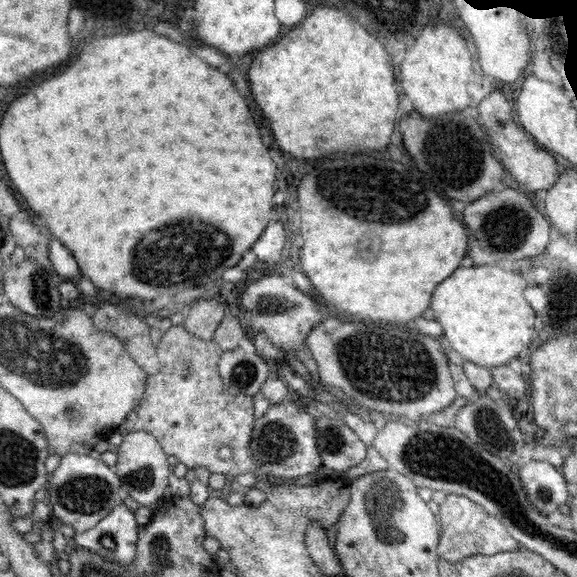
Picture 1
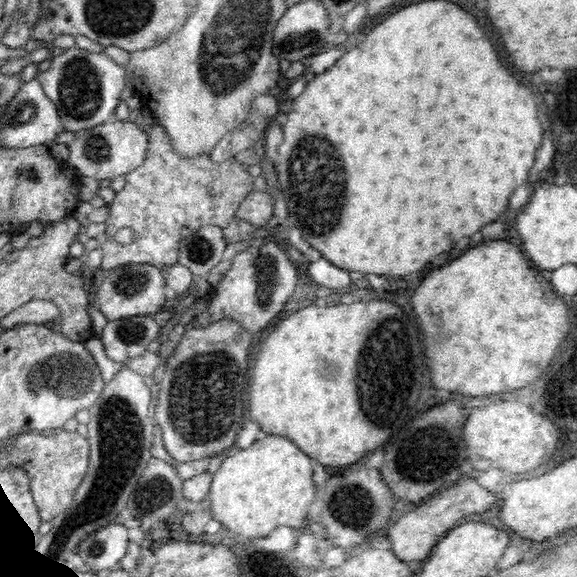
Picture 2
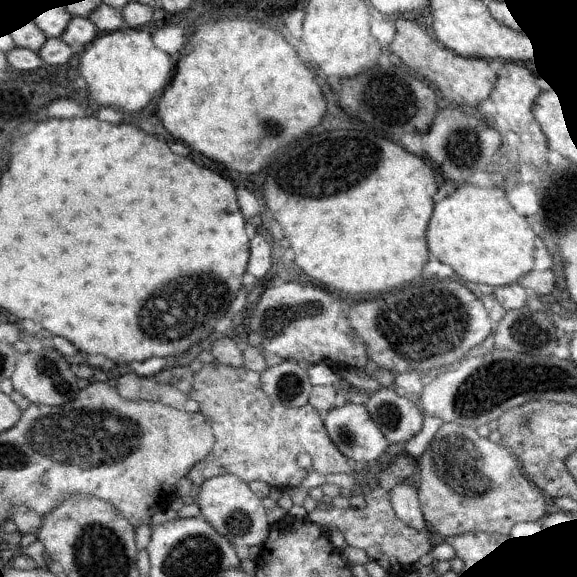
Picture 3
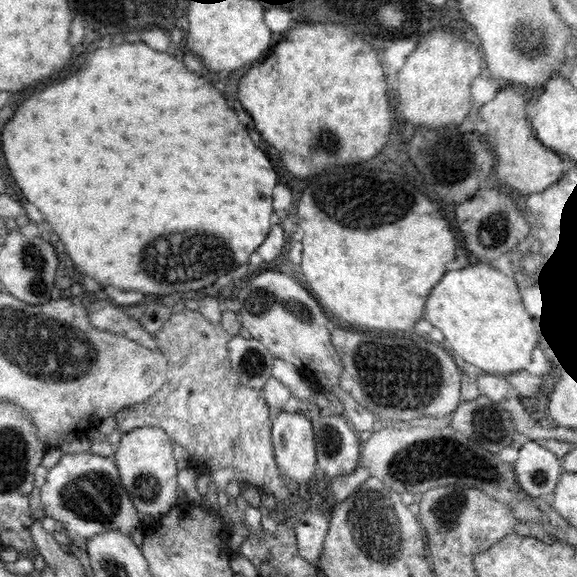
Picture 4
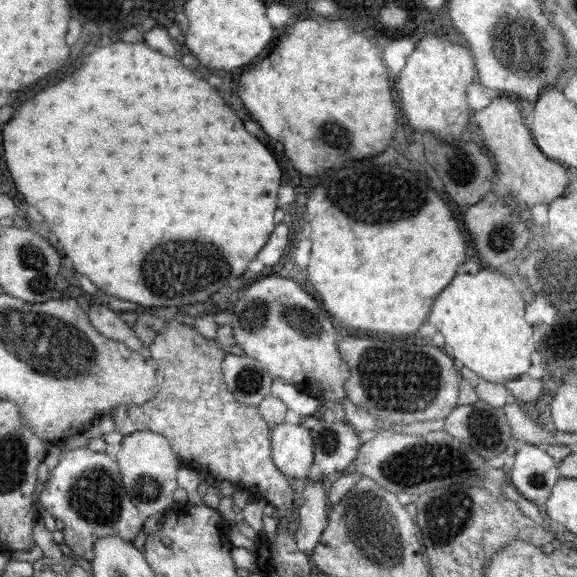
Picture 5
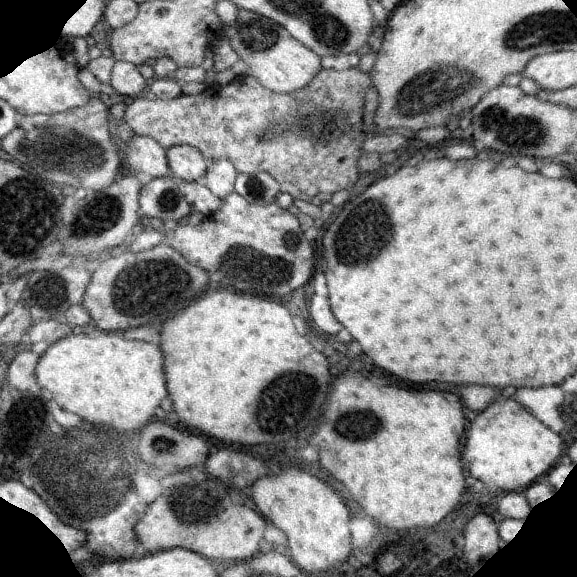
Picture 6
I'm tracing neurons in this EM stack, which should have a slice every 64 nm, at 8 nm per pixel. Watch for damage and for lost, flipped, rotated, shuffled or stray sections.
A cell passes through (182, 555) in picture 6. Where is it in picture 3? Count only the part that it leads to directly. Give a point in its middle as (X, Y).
(464, 23)

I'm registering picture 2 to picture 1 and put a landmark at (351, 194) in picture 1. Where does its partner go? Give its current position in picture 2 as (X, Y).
(385, 350)

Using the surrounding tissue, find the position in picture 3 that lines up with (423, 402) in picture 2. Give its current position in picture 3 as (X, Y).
(339, 119)

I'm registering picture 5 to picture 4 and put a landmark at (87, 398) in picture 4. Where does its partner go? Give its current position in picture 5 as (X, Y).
(88, 397)

